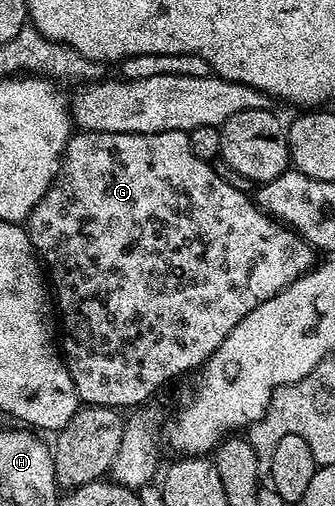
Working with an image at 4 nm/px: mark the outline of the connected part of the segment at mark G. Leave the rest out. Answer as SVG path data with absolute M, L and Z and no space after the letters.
M79 131L72 134L71 140L67 143L66 149L63 151L63 162L59 164L59 172L55 174L55 179L51 183L51 187L43 197L36 203L36 207L32 209L30 215L25 220L27 236L31 238L31 243L41 260L42 266L45 268L46 274L49 276L49 287L53 292L54 302L57 304L57 319L61 324L61 354L67 364L69 373L73 377L73 385L77 389L80 400L84 404L92 407L113 407L116 409L138 408L140 405L146 404L170 379L175 379L178 375L183 375L186 371L202 368L206 364L208 357L214 353L221 345L221 341L225 341L225 337L233 330L237 324L242 321L249 313L253 313L253 309L257 309L257 305L261 305L269 297L273 297L277 293L281 293L281 289L285 289L293 281L297 281L297 277L301 277L317 263L317 252L311 244L289 227L283 226L277 219L265 214L258 203L254 202L252 196L248 192L234 188L233 185L226 182L221 175L218 174L208 160L197 157L197 153L193 153L193 145L191 144L190 134L186 131L166 131L165 133L105 133L104 131Z

